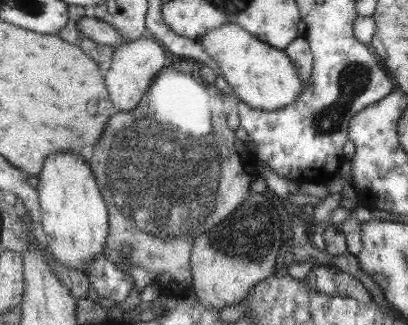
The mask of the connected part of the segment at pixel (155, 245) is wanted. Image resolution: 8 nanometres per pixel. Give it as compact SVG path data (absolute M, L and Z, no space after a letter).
M170 60L156 74L137 107L108 118L88 159L108 213L108 234L102 255L121 270L132 264L154 272L156 284L163 291L191 288L189 258L195 236L217 226L231 214L248 197L250 182L258 177L254 154L235 137L234 130L239 125L233 124L233 120L227 122L229 116L236 115L238 96L224 80L219 85L197 82L191 77L193 67L194 61L171 64Z

